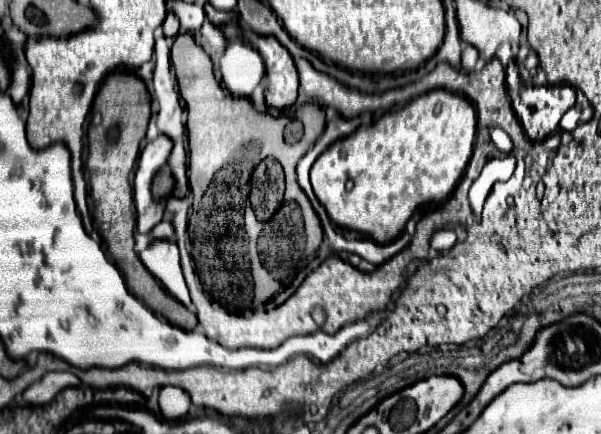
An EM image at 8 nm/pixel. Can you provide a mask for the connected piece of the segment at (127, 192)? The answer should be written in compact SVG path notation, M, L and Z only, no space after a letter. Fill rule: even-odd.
M125 72L109 74L93 100L91 122L89 122L89 130L87 130L89 156L85 160L85 168L89 172L89 196L93 202L93 220L97 224L111 226L111 228L103 230L101 236L107 244L107 250L109 250L113 262L123 272L129 292L135 298L143 300L143 304L147 304L151 308L151 312L155 312L157 316L163 316L167 322L175 324L177 328L185 328L189 332L189 330L197 328L197 318L183 304L179 304L173 296L169 296L161 288L161 284L151 276L151 272L143 266L143 262L139 260L139 256L133 250L133 246L135 246L135 240L133 240L135 214L131 208L133 206L133 188L131 188L129 176L131 176L131 170L139 156L139 146L145 138L149 118L151 118L151 98L149 98L149 92L143 84L143 80L139 80L133 74L125 74ZM111 126L119 128L119 136L113 142L107 136Z

